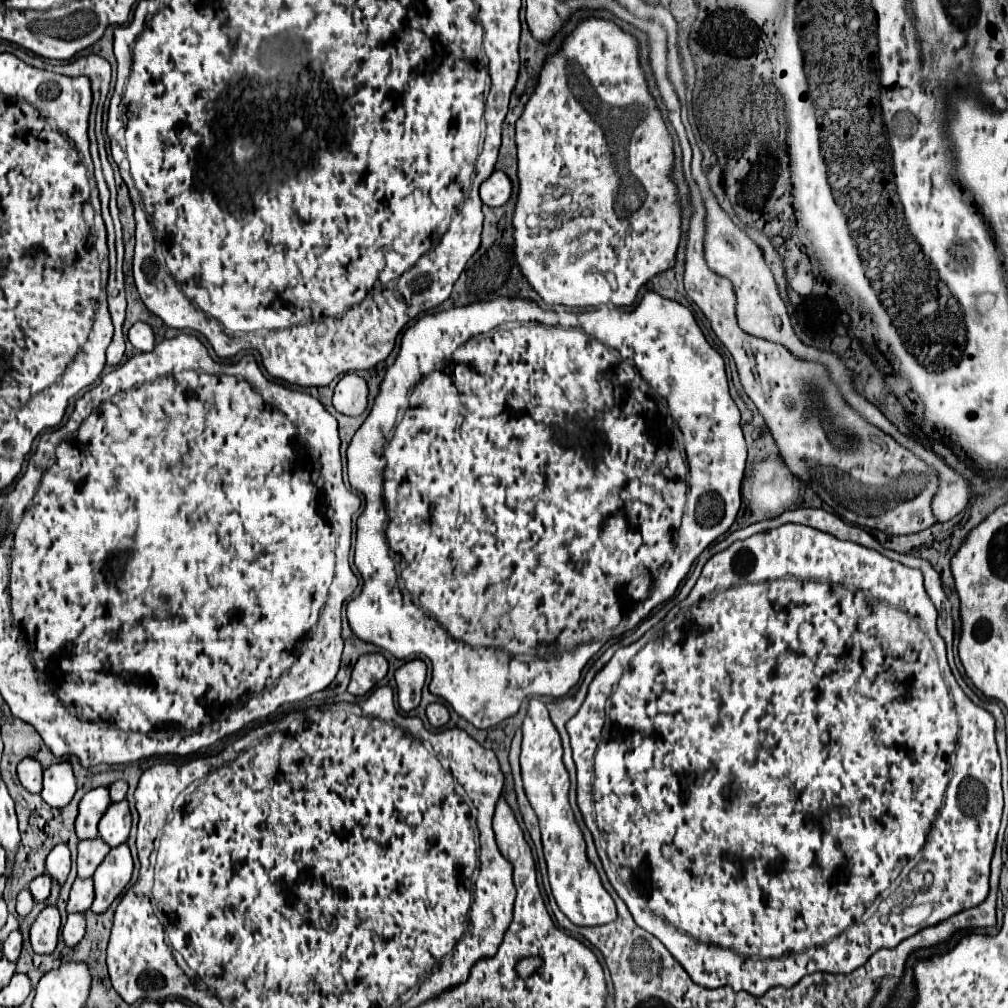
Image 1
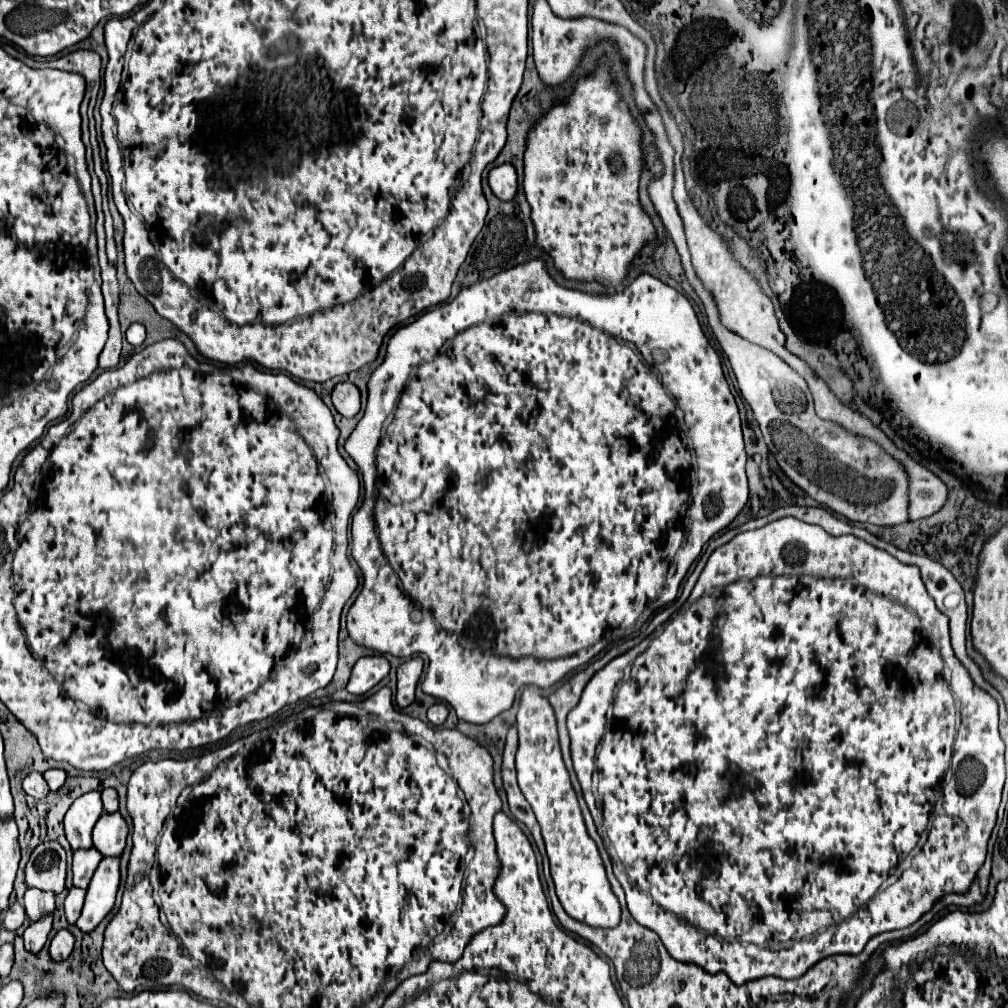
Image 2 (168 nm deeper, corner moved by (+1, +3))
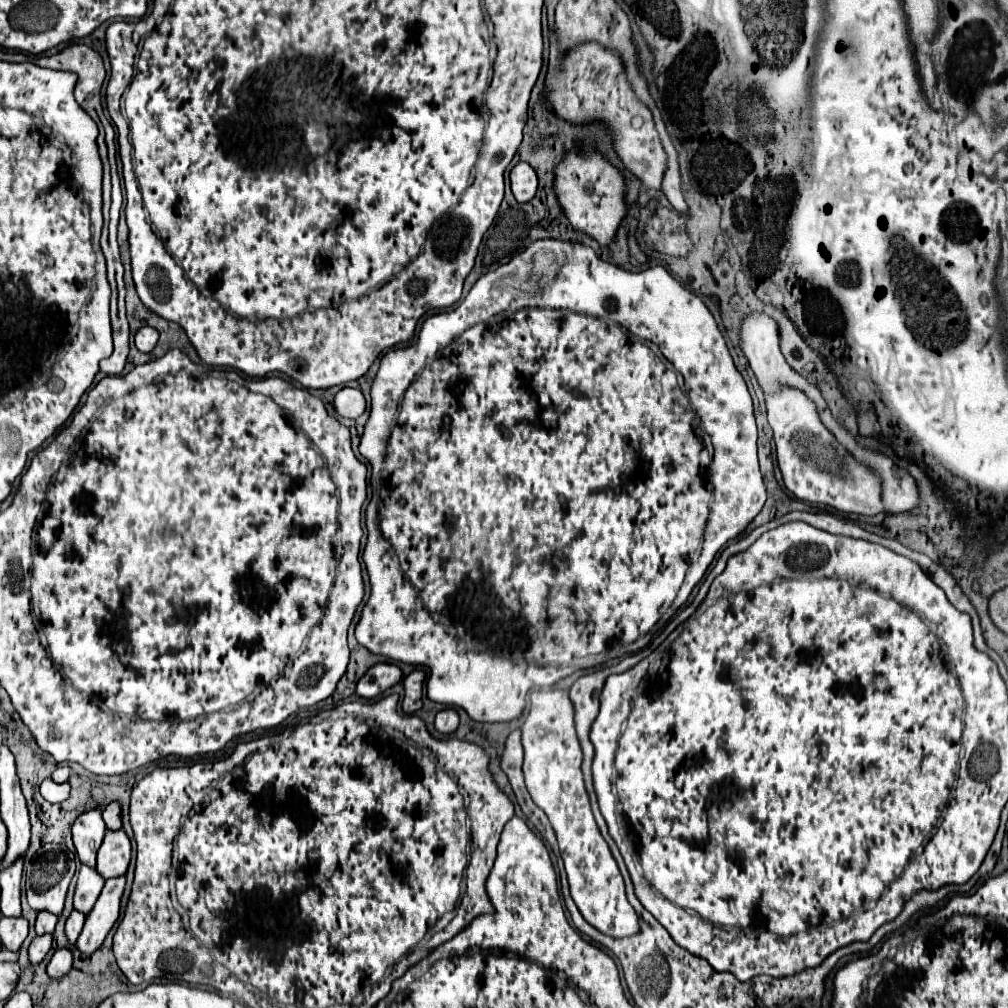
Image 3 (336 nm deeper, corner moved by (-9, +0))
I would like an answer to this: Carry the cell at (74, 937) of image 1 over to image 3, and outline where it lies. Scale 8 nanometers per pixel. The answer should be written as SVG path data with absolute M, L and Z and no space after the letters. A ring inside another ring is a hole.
M58 949L58 951L52 955L52 959L50 959L48 967L46 967L50 979L60 979L60 977L64 977L70 969L72 969L72 953L70 953L70 949Z

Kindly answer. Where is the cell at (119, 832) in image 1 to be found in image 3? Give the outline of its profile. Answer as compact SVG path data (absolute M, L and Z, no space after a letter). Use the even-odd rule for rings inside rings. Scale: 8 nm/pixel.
M106 831L104 843L98 849L98 865L96 871L102 879L122 877L128 871L130 863L130 839L120 831Z

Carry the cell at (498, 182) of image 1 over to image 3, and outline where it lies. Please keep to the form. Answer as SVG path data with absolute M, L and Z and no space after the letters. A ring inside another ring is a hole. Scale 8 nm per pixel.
M518 163L510 171L510 183L512 183L512 193L518 203L526 203L536 195L538 177L528 163Z

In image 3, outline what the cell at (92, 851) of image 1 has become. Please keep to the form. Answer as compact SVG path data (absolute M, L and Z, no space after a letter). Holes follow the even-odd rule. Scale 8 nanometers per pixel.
M82 865L78 873L78 883L76 883L76 893L74 893L74 909L80 913L90 913L94 907L100 891L104 887L104 879L96 873L96 869L90 869Z

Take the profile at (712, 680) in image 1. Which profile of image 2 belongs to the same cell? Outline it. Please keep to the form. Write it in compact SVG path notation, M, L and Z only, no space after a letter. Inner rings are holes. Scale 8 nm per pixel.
M780 518L758 530L738 534L728 544L716 548L684 606L646 640L642 640L640 646L616 656L600 672L596 672L586 684L580 704L576 704L568 714L574 770L584 790L584 800L594 818L596 830L612 858L614 874L626 892L632 918L656 932L672 958L696 964L708 974L724 972L734 984L748 984L766 976L800 978L808 972L808 968L828 956L856 956L864 950L872 936L906 928L930 912L942 896L966 894L984 864L986 844L996 824L996 812L1004 788L1004 742L1000 738L998 724L996 700L970 680L966 668L954 656L948 636L948 618L936 610L934 600L926 592L920 578L920 570L898 562L888 552L878 550L856 536L834 538L820 526L810 526L796 518ZM894 600L898 604L894 604ZM632 652L636 652L634 660ZM610 706L612 722L606 724ZM914 712L918 712L918 716L926 716L926 720L918 720L918 740L910 736L910 724L914 724L910 716L914 716ZM602 736L604 744L596 754L596 746ZM938 800L940 810L930 818ZM928 820L928 840L912 858L910 868L902 872L896 884L888 886L890 900L874 900L882 882L914 850L928 826Z

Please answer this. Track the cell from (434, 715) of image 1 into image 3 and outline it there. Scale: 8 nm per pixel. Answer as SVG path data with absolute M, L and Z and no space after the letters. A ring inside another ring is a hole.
M442 709L436 715L434 727L438 733L454 733L458 727L458 713L454 709Z

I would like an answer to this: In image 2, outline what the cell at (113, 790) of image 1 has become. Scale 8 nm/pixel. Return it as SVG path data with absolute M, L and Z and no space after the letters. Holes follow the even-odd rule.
M104 788L102 802L104 802L106 812L116 812L118 810L118 792L114 788Z

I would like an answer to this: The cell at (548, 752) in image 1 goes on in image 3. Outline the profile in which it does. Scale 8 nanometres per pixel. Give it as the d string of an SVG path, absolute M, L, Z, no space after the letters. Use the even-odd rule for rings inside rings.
M536 689L530 693L530 713L522 725L522 745L524 745L524 781L526 787L534 799L534 803L546 813L550 819L558 845L560 845L560 855L568 873L568 883L570 883L570 893L572 899L576 901L582 917L596 927L600 933L606 933L610 937L628 937L636 935L640 929L638 925L638 915L634 907L628 903L626 893L624 893L624 881L618 871L618 865L610 853L608 843L600 835L600 829L594 821L592 809L590 809L590 797L584 787L584 777L582 777L582 747L576 737L576 727L574 727L574 707L568 695L568 689Z

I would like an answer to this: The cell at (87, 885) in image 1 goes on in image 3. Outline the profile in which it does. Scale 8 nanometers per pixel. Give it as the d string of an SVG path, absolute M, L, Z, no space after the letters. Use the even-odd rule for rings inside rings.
M72 911L72 915L66 919L66 927L64 927L64 933L66 933L66 937L68 937L70 945L74 945L74 943L76 943L78 935L80 935L80 931L82 931L84 919L86 919L86 917L84 917L80 911Z

